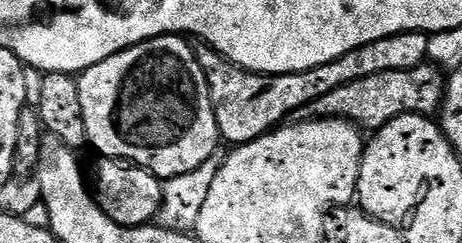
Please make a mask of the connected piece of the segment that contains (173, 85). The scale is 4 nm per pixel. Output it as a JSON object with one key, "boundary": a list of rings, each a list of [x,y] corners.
{"boundary":[[[158,36],[132,48],[127,48],[123,52],[113,54],[109,58],[105,58],[105,62],[97,62],[97,66],[89,66],[81,73],[78,82],[81,90],[81,112],[85,114],[87,142],[92,149],[95,147],[100,152],[98,154],[100,157],[121,160],[132,166],[146,168],[148,172],[166,182],[173,179],[174,176],[189,174],[189,170],[197,170],[197,166],[201,166],[201,162],[208,160],[217,151],[221,144],[221,137],[213,110],[213,102],[209,98],[209,82],[205,70],[201,70],[201,62],[197,62],[195,48],[187,44],[190,43],[182,36]]]}

